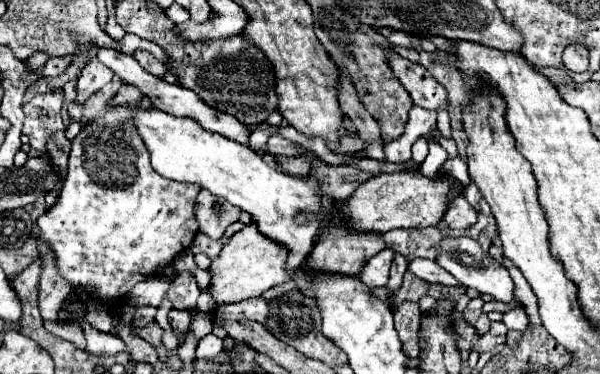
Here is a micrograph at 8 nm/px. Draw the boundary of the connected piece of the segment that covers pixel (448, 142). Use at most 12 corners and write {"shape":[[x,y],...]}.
{"shape":[[439,131],[431,137],[449,153],[457,155],[453,137],[443,137]]}

